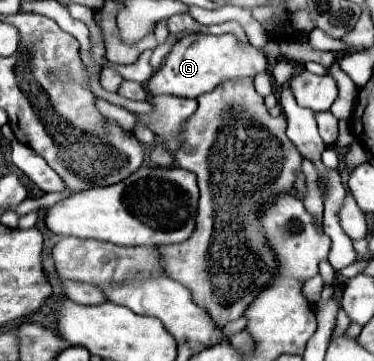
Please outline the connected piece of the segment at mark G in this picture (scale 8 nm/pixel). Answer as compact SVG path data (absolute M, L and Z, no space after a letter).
M231 32L215 36L215 34L189 34L181 38L173 50L167 54L159 72L155 72L149 80L151 94L173 94L183 98L197 98L203 92L215 90L227 80L235 78L255 78L257 74L267 72L267 58L261 48L239 42L239 38Z

